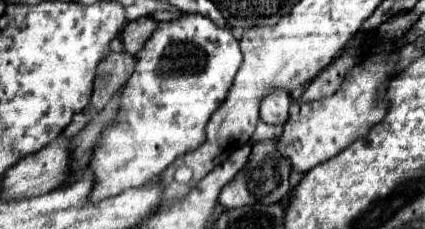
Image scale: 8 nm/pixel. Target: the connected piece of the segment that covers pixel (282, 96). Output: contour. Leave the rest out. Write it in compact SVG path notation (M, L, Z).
M284 89L270 91L260 103L260 119L266 123L286 123L290 107L290 95Z

